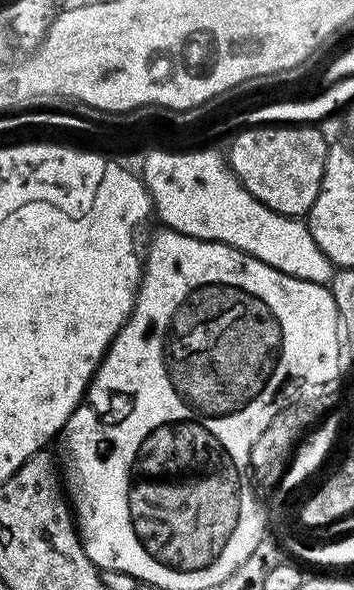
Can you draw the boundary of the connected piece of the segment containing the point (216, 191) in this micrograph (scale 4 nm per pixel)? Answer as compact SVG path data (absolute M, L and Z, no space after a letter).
M154 151L149 156L149 165L146 165L146 177L149 177L150 186L146 190L150 193L153 212L162 220L161 224L168 229L175 229L189 237L201 241L219 241L247 253L249 257L260 259L268 263L268 267L276 267L276 271L284 271L296 279L305 281L329 282L332 276L330 260L323 255L320 247L310 234L309 224L297 217L285 217L257 201L240 183L234 173L227 172L222 161L212 155L212 151Z

